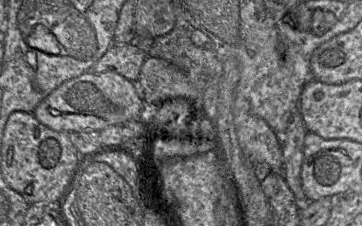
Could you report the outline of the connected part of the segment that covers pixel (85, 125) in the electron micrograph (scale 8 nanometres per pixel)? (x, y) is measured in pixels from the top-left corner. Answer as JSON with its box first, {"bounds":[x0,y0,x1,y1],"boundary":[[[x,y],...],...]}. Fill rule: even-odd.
{"bounds":[32,71,141,132],"boundary":[[[87,71],[55,88],[32,113],[41,124],[56,132],[100,132],[111,125],[139,120],[141,110],[140,89],[135,82],[115,72]]]}

